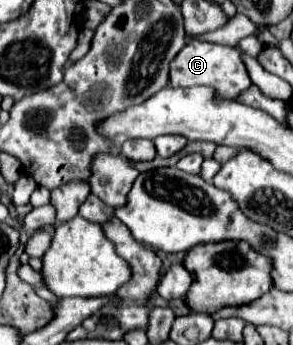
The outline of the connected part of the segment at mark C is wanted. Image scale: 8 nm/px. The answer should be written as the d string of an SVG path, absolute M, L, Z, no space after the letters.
M189 42L171 62L171 82L169 86L211 86L221 98L237 98L251 86L251 78L247 74L241 52L233 46L213 44L213 42Z

